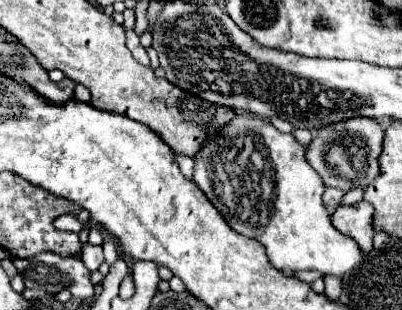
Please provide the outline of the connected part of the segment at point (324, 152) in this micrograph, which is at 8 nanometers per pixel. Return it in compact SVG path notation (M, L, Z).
M349 119L345 123L335 123L317 131L309 145L307 161L319 173L327 187L337 187L349 191L357 185L367 187L379 173L377 157L381 153L383 129L373 119Z

